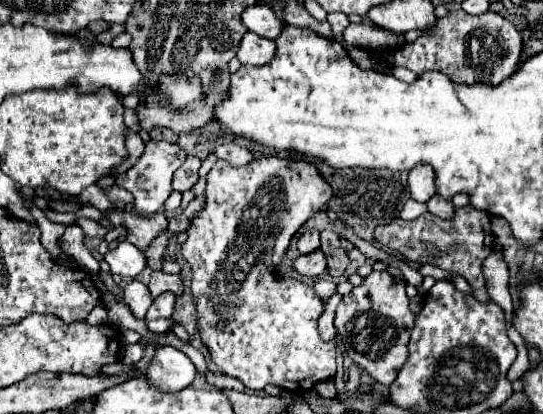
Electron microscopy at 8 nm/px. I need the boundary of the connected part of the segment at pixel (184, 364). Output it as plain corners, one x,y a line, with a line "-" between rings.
164,345
154,353
146,377
148,381
152,381
152,385
156,385
156,389
180,391
192,385
196,377
196,367
182,351

